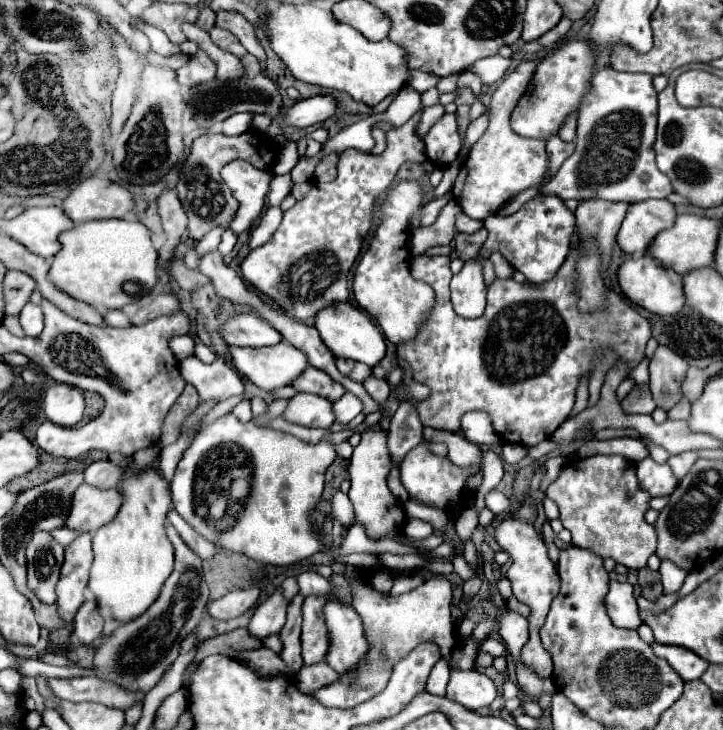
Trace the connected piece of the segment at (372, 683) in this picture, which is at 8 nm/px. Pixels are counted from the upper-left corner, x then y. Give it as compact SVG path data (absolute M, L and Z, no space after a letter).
M362 573L356 581L348 581L352 585L352 595L354 595L354 609L362 617L368 641L370 641L370 663L364 663L360 667L350 669L344 673L336 683L318 689L314 697L324 705L324 707L340 707L340 709L352 709L380 691L384 691L392 665L404 657L410 649L414 649L418 643L424 641L434 641L440 645L442 655L450 659L450 653L456 645L456 629L450 619L450 601L452 601L452 585L448 579L435 576L427 580L410 592L402 593L398 597L378 593L372 589L368 583L366 575Z

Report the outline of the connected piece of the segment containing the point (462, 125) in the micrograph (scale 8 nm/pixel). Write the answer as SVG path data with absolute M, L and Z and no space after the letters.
M459 105L455 112L458 131L461 136L465 136L466 129L470 125L470 105Z

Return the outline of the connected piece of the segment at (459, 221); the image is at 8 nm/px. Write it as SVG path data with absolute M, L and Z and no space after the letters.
M460 213L460 215L456 217L456 229L458 229L460 233L476 233L480 227L482 227L482 221L474 221L474 219L470 219L470 217L464 215L464 213Z

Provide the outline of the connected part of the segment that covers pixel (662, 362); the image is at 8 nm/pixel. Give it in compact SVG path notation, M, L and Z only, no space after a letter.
M658 347L654 359L650 361L650 379L652 379L652 397L658 407L670 411L676 403L682 401L682 381L686 377L688 363L668 347Z

